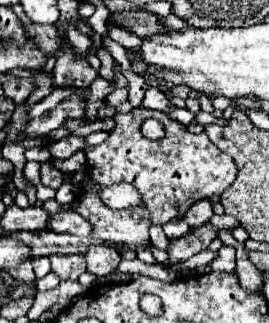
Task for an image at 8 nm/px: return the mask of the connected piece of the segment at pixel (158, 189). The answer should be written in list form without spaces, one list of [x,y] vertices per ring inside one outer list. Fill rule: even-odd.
[[[146,107],[116,113],[112,119],[116,127],[110,131],[110,137],[92,149],[92,157],[86,155],[86,175],[90,177],[92,187],[82,189],[72,201],[72,211],[80,213],[92,225],[92,237],[112,241],[120,251],[146,249],[148,229],[152,225],[162,227],[164,223],[182,219],[192,203],[212,195],[222,195],[232,185],[238,169],[234,161],[208,139],[206,133],[190,133],[166,113]],[[146,117],[154,117],[166,125],[164,139],[150,141],[142,137],[140,125]],[[122,181],[128,181],[138,189],[142,205],[118,211],[102,203],[100,191]]]

